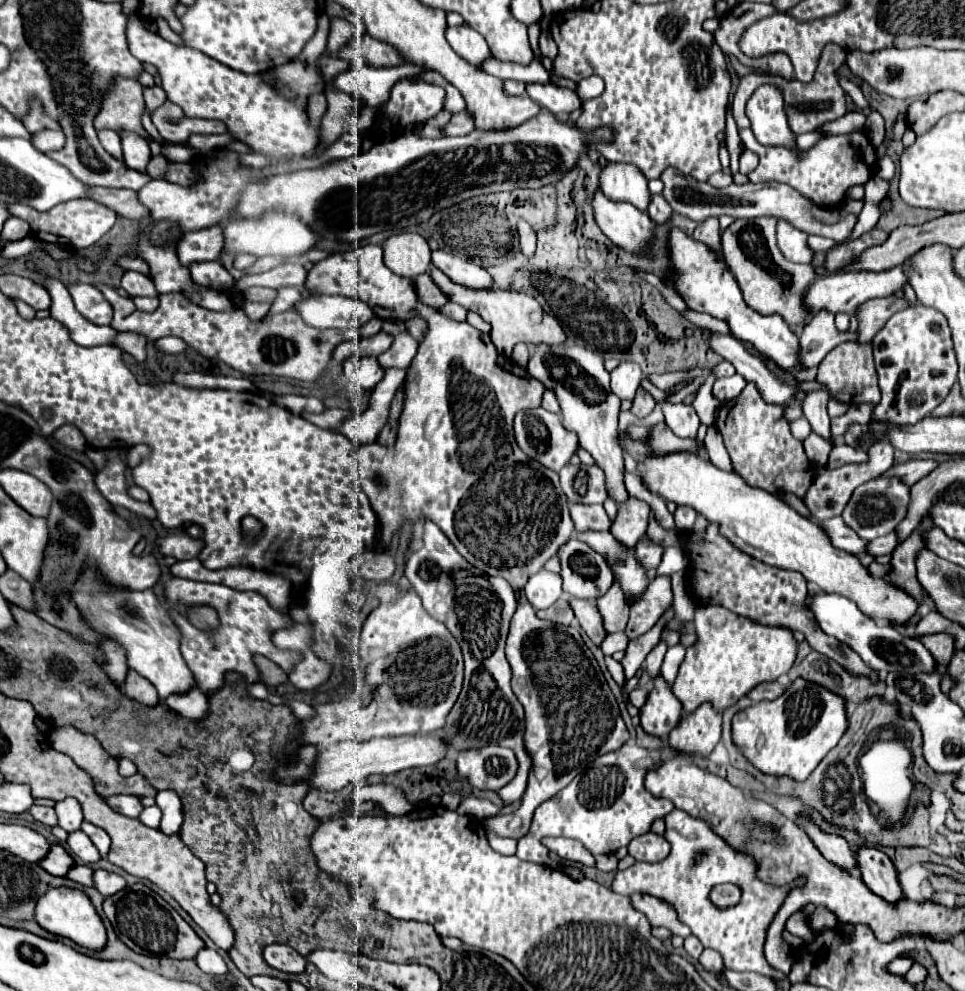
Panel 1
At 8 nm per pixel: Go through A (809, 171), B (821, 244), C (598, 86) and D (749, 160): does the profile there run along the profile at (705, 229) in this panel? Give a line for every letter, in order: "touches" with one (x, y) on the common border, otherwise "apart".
A: apart
B: apart
C: apart
D: apart

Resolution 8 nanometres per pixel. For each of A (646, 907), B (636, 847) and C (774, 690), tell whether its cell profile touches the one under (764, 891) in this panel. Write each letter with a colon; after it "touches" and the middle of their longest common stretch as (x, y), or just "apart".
A: touches (669, 905)
B: touches (663, 858)
C: apart

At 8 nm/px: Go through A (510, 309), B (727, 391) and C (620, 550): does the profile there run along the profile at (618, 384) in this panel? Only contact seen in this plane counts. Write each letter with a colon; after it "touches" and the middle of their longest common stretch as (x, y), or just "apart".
A: apart
B: apart
C: apart

